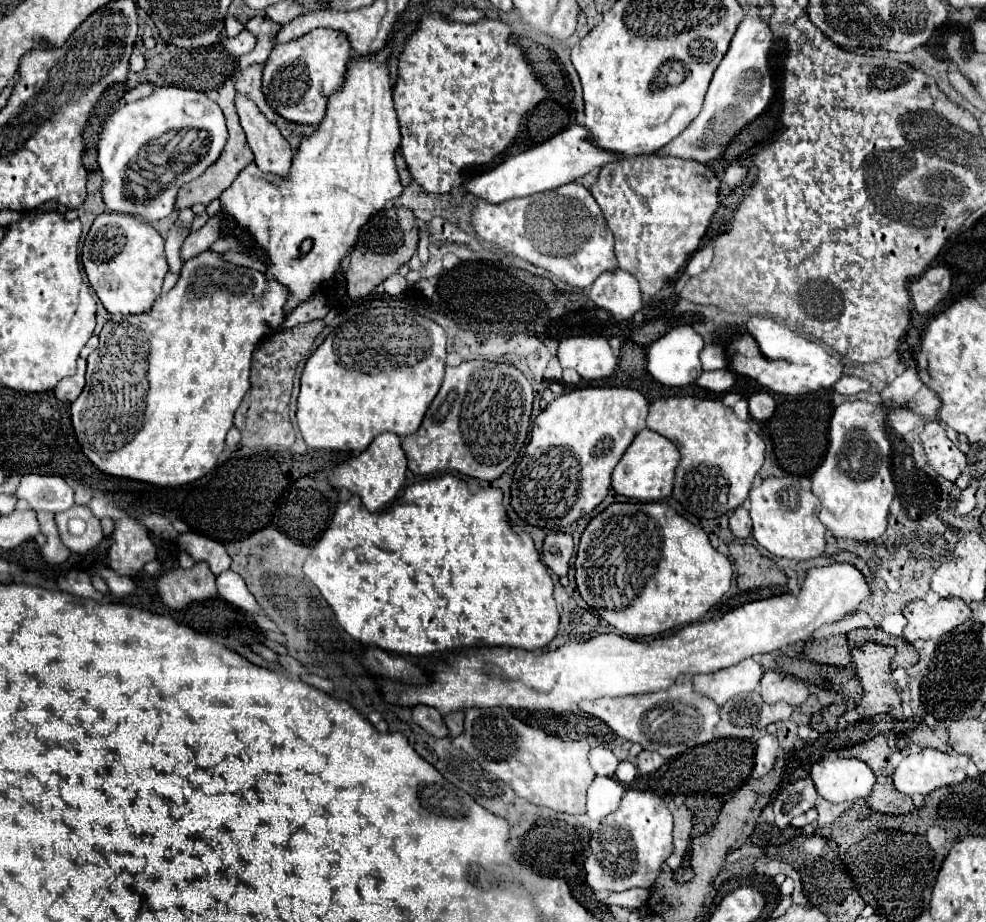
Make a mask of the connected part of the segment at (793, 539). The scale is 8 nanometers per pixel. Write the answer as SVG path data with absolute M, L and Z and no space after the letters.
M796 476L766 478L758 488L750 490L750 518L754 522L754 538L770 554L780 558L810 560L824 552L826 528L818 520L820 502L818 498L800 486Z

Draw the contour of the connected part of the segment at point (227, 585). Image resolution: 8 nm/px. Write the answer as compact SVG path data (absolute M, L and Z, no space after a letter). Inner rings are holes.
M226 570L222 572L218 578L216 578L216 584L218 584L218 594L222 600L226 600L228 604L236 606L236 608L242 608L246 612L254 612L254 614L264 614L262 608L256 604L254 596L250 594L248 586L244 584L244 580L232 572L232 570Z

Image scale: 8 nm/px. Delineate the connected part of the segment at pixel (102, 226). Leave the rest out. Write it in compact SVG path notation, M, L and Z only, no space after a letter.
M104 212L94 220L82 248L82 262L92 288L112 316L130 316L150 310L160 296L162 280L168 272L164 240L154 226L116 212Z

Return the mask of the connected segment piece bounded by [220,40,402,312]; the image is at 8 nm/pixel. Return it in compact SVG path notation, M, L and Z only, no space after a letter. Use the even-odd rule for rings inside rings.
M388 40L386 46L384 46L382 50L378 50L378 54L372 54L372 56L366 56L366 58L354 54L354 56L348 60L344 84L342 84L334 94L328 96L328 108L326 108L324 120L320 122L312 134L302 139L297 149L298 152L293 158L293 163L290 168L291 172L288 176L282 176L282 178L280 178L280 176L274 176L274 174L266 174L266 172L262 172L262 170L252 162L250 166L246 166L246 168L238 174L238 178L232 182L232 186L226 188L226 190L220 194L220 204L222 204L224 212L230 214L230 216L254 238L254 242L256 242L260 248L266 250L270 262L268 262L268 266L266 266L264 276L266 276L268 280L280 282L280 284L286 286L286 290L290 292L290 296L288 296L288 300L286 300L286 304L284 304L284 312L292 312L298 304L302 304L304 300L308 300L308 298L312 296L312 292L314 292L322 282L330 280L330 278L334 276L334 272L338 270L340 260L342 260L344 256L348 256L348 254L352 252L352 248L356 246L360 228L362 228L374 214L386 210L386 208L402 194L402 184L400 184L400 178L398 178L396 162L394 162L394 154L396 154L396 150L398 150L398 146L400 146L402 134L400 134L400 126L398 126L398 118L396 118L396 110L394 110L394 102L392 102L392 82L390 82L390 70L388 70L388 58L390 58L390 54L392 54L392 44L390 44L390 40ZM306 238L312 238L312 242L316 242L316 246L312 246L312 250L310 250L306 256L302 256L302 254L300 254L300 244L302 244Z

